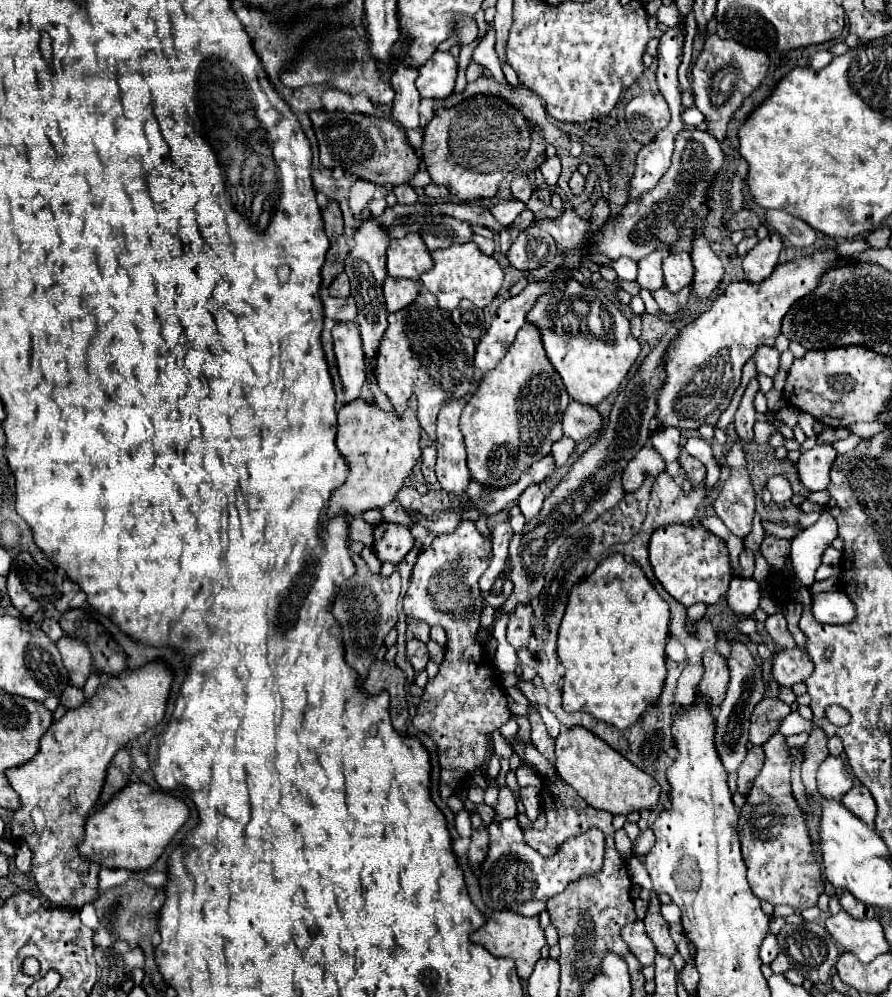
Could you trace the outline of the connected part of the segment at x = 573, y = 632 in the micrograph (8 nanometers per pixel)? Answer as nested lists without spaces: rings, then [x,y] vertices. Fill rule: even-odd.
[[[622,554],[608,556],[598,568],[582,578],[568,596],[568,606],[558,630],[558,656],[566,670],[562,706],[568,712],[588,712],[594,718],[616,728],[632,726],[642,712],[654,704],[662,692],[666,678],[666,636],[670,610],[636,562],[626,562]]]

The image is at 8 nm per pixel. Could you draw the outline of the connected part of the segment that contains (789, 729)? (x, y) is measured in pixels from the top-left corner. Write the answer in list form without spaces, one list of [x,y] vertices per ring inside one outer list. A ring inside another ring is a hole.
[[[792,711],[782,722],[779,731],[785,736],[797,735],[802,732],[810,733],[812,722],[802,718],[797,711]]]

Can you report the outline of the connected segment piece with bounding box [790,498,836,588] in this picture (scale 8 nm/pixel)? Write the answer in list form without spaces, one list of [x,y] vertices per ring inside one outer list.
[[[830,498],[828,510],[824,510],[818,518],[816,524],[800,532],[798,536],[792,538],[792,550],[790,550],[790,560],[794,564],[796,576],[802,580],[804,586],[814,584],[814,572],[820,566],[820,556],[822,552],[832,544],[836,538],[836,520],[832,518],[830,510],[836,506],[836,501]]]

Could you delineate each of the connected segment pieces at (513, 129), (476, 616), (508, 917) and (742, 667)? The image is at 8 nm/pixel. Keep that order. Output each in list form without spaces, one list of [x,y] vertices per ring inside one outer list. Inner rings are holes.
[[[474,96],[454,108],[438,108],[424,128],[422,162],[434,184],[446,186],[462,202],[494,198],[506,172],[516,168],[528,150],[530,130],[524,116],[492,96]]]
[[[462,518],[454,532],[438,534],[434,538],[434,542],[418,554],[414,570],[412,570],[408,592],[404,596],[404,614],[406,616],[420,618],[430,626],[442,626],[446,630],[446,636],[448,636],[446,652],[444,652],[444,660],[440,664],[440,670],[426,684],[424,694],[422,694],[420,704],[418,704],[418,712],[412,720],[412,724],[418,730],[428,732],[434,738],[434,742],[438,744],[438,752],[440,752],[440,792],[442,792],[444,800],[450,798],[456,792],[458,784],[464,778],[468,778],[472,772],[476,772],[482,766],[482,762],[486,758],[486,748],[488,748],[486,734],[492,734],[494,730],[498,730],[512,716],[510,710],[508,710],[506,692],[498,684],[496,666],[492,664],[484,646],[478,640],[480,614],[482,614],[482,608],[484,608],[484,602],[482,602],[482,596],[480,596],[482,592],[478,588],[478,580],[484,574],[484,570],[488,568],[490,560],[492,560],[492,540],[482,536],[472,520]]]
[[[502,910],[502,912],[492,912],[488,922],[476,930],[472,934],[472,942],[476,944],[482,944],[486,946],[486,950],[498,958],[512,958],[516,962],[516,970],[518,970],[518,976],[522,980],[528,980],[530,974],[532,974],[532,968],[534,964],[538,962],[540,958],[540,950],[542,946],[546,946],[546,936],[544,936],[544,930],[540,926],[540,920],[538,916],[532,916],[532,918],[526,918],[526,916],[520,916],[518,912],[512,912],[512,910]]]
[[[732,640],[730,644],[728,668],[730,668],[730,684],[724,702],[716,710],[716,750],[720,754],[726,772],[736,772],[748,752],[746,744],[748,744],[750,716],[754,706],[764,698],[764,678],[762,678],[762,668],[756,664],[746,644],[740,640]]]

